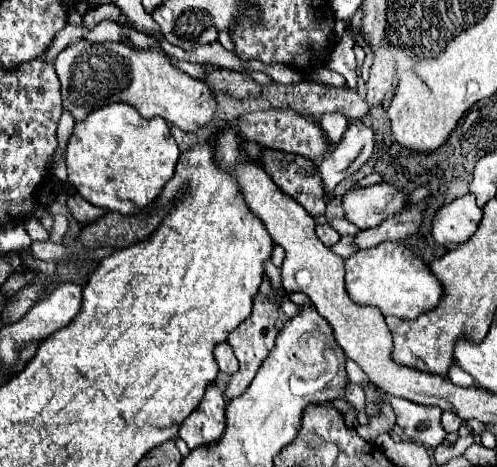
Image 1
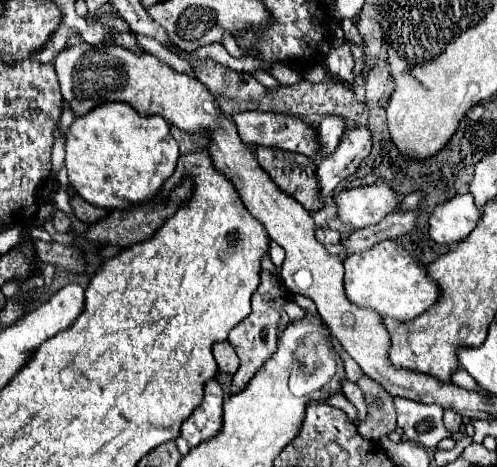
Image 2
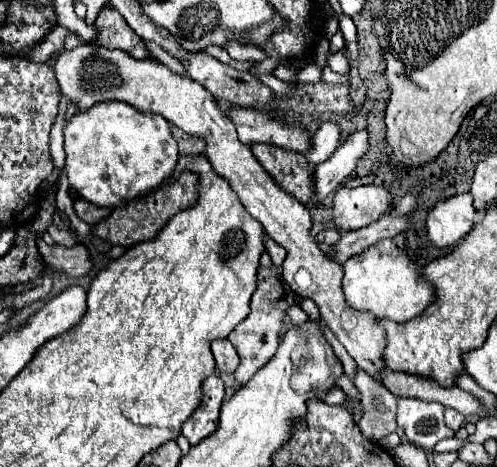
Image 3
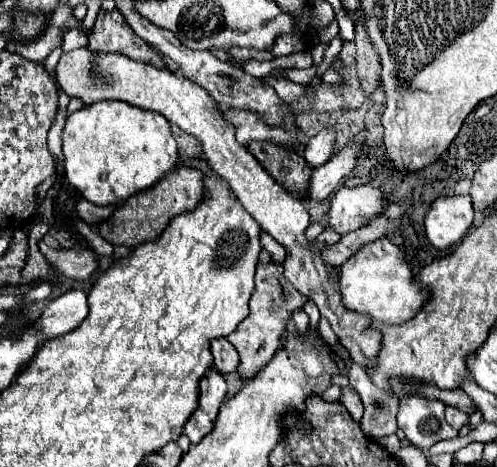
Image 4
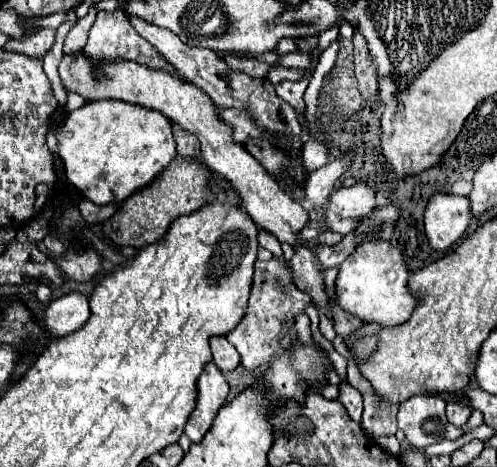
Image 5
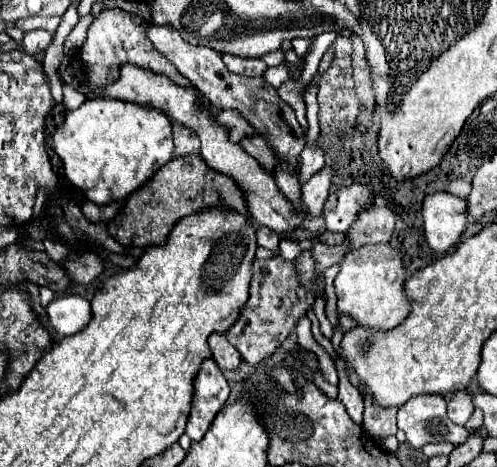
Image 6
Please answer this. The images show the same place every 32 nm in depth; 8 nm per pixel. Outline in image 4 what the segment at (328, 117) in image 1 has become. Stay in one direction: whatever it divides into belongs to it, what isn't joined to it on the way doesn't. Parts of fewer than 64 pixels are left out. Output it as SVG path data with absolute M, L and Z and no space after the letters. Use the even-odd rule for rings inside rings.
M326 128L304 144L302 156L304 156L304 160L310 168L318 168L318 166L322 166L330 160L332 146L334 146L334 136L336 136L336 132L332 128Z

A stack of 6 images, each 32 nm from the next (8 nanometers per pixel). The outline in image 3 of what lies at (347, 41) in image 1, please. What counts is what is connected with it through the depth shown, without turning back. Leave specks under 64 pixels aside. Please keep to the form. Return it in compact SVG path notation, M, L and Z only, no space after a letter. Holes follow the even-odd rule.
M340 50L338 54L332 54L330 58L328 58L328 66L334 70L334 72L338 72L338 74L342 74L342 76L346 76L348 74L348 62L346 62L346 58L344 58L344 52Z

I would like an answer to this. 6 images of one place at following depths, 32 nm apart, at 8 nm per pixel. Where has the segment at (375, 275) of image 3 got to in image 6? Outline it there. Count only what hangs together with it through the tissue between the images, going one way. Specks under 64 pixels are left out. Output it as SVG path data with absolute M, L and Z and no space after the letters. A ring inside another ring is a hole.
M368 244L350 250L340 264L334 288L338 296L338 314L352 318L358 326L386 332L408 316L410 304L404 296L404 268L400 254L390 244Z

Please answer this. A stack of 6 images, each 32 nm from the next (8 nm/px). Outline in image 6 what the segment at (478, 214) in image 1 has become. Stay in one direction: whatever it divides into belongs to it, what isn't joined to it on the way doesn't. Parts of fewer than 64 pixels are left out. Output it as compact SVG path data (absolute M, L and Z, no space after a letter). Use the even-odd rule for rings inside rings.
M434 192L424 198L422 216L428 246L436 252L448 252L464 232L466 200L448 192Z

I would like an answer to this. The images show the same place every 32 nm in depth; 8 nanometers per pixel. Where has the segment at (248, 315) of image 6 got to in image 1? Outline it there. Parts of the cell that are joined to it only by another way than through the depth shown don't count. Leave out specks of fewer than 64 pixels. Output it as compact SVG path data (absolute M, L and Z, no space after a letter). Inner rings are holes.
M264 274L264 280L260 284L260 290L258 294L254 296L254 306L252 306L252 314L250 318L246 318L236 330L230 332L228 336L228 344L232 346L236 358L240 360L240 370L236 374L232 374L230 382L228 382L228 388L224 392L226 398L234 398L238 394L242 394L248 384L252 382L254 374L258 372L258 368L262 366L262 362L268 358L268 354L274 350L274 342L276 342L276 336L278 336L278 330L276 330L276 320L278 320L278 312L280 312L280 298L276 294L276 290L272 288L270 284L270 278Z

